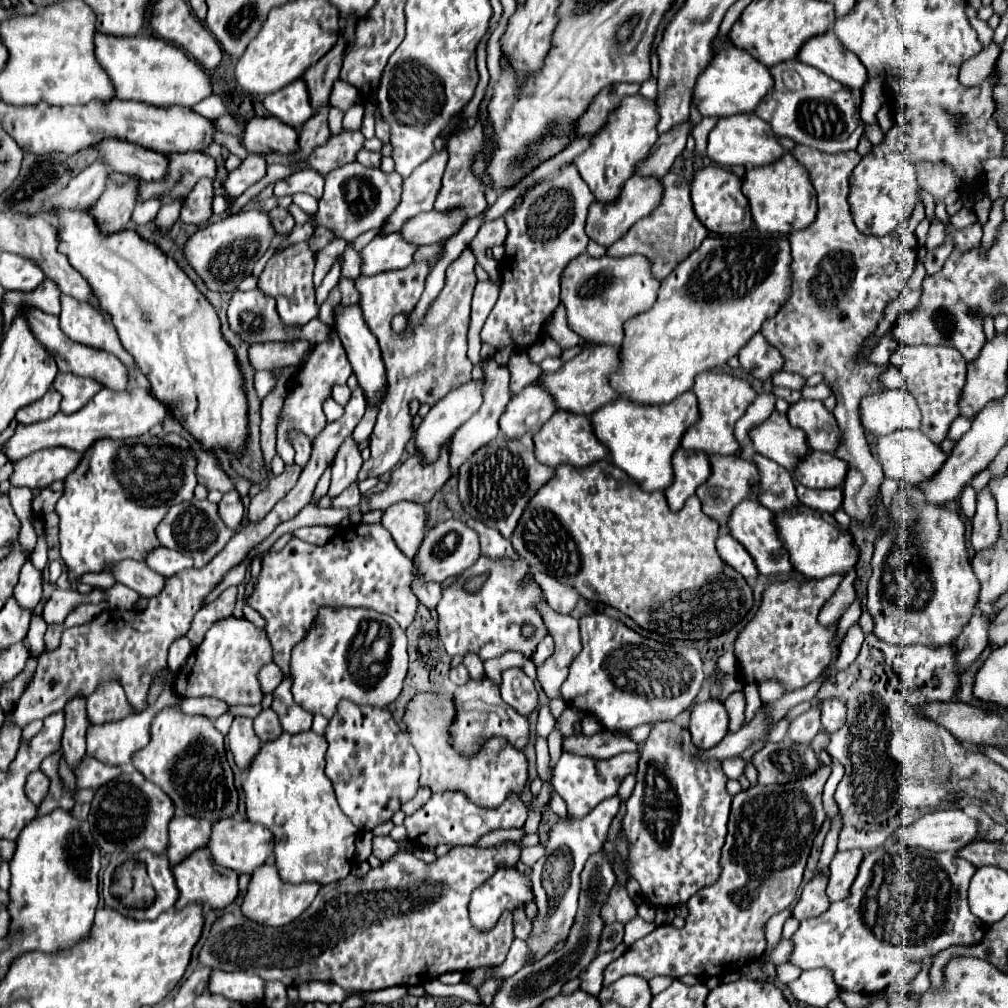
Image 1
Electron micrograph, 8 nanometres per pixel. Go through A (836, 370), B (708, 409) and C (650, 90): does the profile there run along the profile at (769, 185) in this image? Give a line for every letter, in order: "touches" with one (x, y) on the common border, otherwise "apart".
A: touches (813, 189)
B: apart
C: apart

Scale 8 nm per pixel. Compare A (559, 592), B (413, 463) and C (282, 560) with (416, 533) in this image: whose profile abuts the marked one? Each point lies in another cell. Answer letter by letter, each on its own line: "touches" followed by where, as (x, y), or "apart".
A: apart
B: touches (403, 500)
C: touches (395, 541)

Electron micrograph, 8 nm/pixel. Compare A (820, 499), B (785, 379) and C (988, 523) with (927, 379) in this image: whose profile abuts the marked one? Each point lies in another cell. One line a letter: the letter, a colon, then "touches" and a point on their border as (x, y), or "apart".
A: apart
B: apart
C: apart

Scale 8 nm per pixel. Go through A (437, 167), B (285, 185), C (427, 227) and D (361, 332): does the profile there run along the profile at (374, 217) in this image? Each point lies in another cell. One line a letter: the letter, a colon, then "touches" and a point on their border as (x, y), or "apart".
A: touches (397, 204)
B: touches (323, 189)
C: apart
D: apart

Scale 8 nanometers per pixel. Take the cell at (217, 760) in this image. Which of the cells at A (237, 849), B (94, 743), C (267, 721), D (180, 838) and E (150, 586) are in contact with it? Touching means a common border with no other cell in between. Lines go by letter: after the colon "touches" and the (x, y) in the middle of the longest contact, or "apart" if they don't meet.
A: touches (225, 817)
B: touches (149, 733)
C: apart
D: touches (196, 817)
E: apart

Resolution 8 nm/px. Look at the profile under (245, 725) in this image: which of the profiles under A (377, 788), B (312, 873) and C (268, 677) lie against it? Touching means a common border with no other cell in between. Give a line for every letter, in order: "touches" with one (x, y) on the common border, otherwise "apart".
A: apart
B: touches (254, 759)
C: apart

